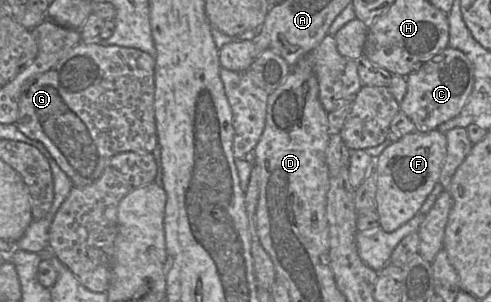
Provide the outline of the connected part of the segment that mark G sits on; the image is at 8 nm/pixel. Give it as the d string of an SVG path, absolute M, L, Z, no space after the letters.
M81 42L50 70L29 78L21 89L16 127L41 142L74 187L94 182L109 160L121 152L149 152L157 146L154 110L155 59L136 48Z

